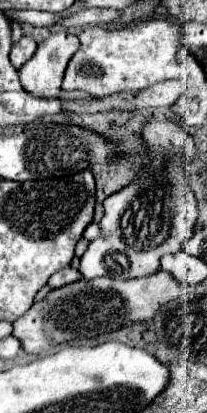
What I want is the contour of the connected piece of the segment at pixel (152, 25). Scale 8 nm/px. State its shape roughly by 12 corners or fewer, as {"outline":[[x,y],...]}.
{"outline":[[173,19],[87,27],[63,89],[105,97],[179,77]]}

